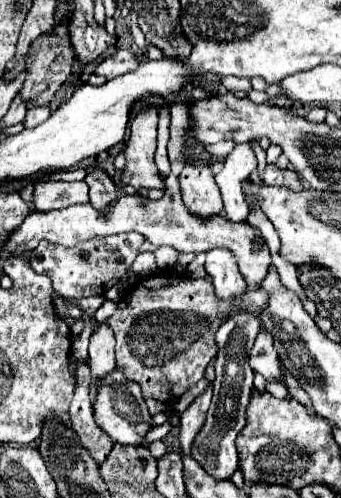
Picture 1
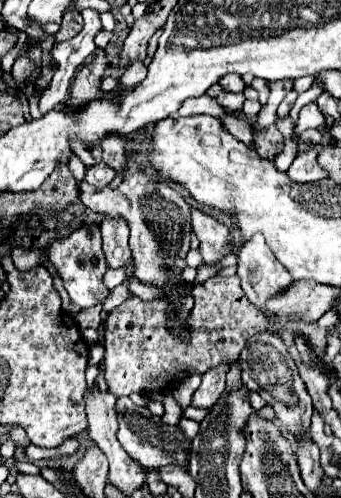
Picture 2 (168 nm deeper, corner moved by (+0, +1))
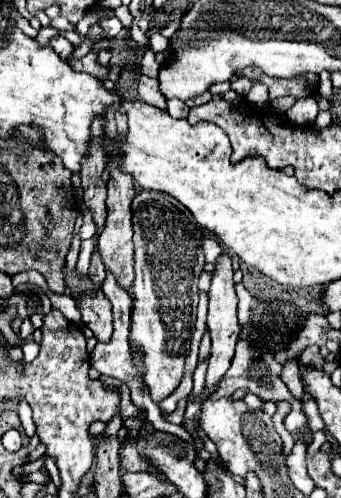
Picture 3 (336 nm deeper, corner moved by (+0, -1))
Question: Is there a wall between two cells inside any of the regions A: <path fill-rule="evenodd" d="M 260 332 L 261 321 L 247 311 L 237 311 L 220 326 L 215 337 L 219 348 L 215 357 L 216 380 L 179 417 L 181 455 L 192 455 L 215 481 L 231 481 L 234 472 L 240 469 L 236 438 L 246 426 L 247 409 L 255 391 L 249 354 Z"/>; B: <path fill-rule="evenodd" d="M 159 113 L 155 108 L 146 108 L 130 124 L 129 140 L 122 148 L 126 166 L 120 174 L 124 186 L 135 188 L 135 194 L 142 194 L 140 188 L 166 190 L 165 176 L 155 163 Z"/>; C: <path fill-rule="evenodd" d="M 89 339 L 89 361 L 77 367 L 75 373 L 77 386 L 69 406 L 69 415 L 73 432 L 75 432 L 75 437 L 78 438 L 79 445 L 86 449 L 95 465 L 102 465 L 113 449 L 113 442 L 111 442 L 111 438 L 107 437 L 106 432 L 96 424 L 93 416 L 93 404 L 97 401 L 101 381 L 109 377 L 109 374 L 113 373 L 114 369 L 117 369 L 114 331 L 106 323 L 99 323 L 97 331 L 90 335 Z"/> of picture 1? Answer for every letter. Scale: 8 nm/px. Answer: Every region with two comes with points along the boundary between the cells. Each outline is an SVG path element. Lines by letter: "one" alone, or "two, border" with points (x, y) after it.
A: two, border (213, 383), (210, 405), (203, 424), (191, 442), (191, 454)
B: one
C: two, border (88, 362), (90, 376), (88, 396), (92, 405)

